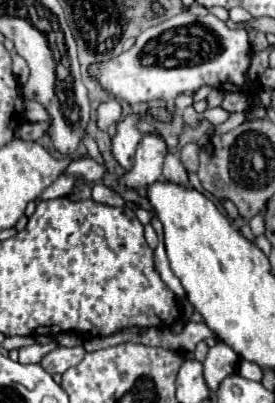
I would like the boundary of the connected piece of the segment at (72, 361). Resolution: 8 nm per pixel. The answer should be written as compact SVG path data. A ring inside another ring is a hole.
M59 346L55 348L53 352L45 354L43 360L41 360L41 366L49 372L49 374L63 374L65 370L77 366L83 356L85 356L85 348L83 346L75 346L75 348L65 348L65 346Z

